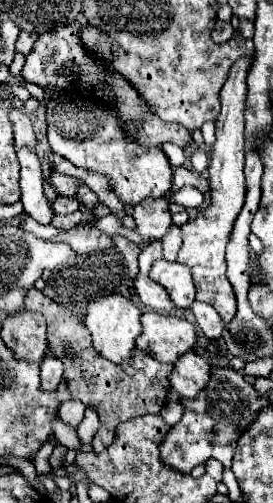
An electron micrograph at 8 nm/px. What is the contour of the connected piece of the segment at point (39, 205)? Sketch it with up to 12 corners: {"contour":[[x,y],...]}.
{"contour":[[19,150],[25,214],[51,224],[55,210],[45,196],[41,164],[33,150]]}

